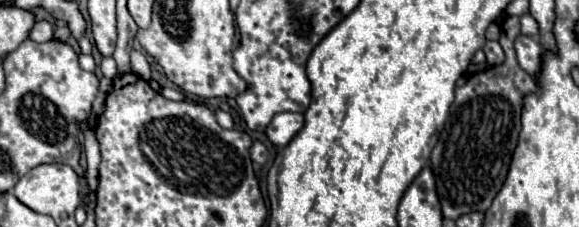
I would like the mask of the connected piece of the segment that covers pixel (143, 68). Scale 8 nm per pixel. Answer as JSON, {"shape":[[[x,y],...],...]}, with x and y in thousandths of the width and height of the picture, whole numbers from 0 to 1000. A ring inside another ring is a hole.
{"shape":[[[226,225],[226,304],[233,330],[247,339],[250,357],[261,348],[261,304],[257,304],[257,278],[250,260],[250,242],[244,225]]]}

